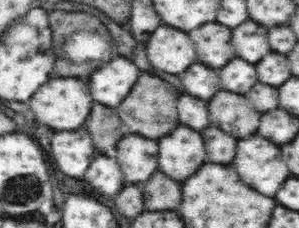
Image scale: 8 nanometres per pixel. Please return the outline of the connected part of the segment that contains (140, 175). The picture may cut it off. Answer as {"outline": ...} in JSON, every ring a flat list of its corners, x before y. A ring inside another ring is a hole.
{"outline":[[125,136,117,146,117,160,125,180,137,184,145,182,157,170,157,142,143,136]]}

